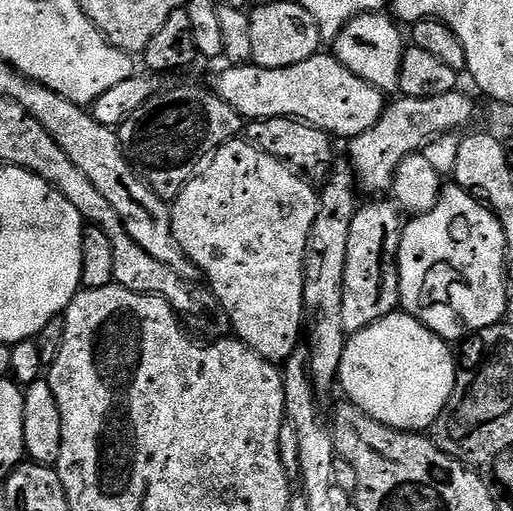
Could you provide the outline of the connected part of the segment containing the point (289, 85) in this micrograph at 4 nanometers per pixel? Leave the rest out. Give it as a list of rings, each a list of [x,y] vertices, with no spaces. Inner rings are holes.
[[[320,51],[305,63],[293,63],[293,67],[262,69],[257,64],[233,65],[213,82],[215,94],[229,107],[238,111],[244,119],[265,117],[292,117],[306,125],[317,127],[332,138],[350,139],[369,131],[385,108],[384,90],[365,83],[353,71],[349,71],[330,52]]]

